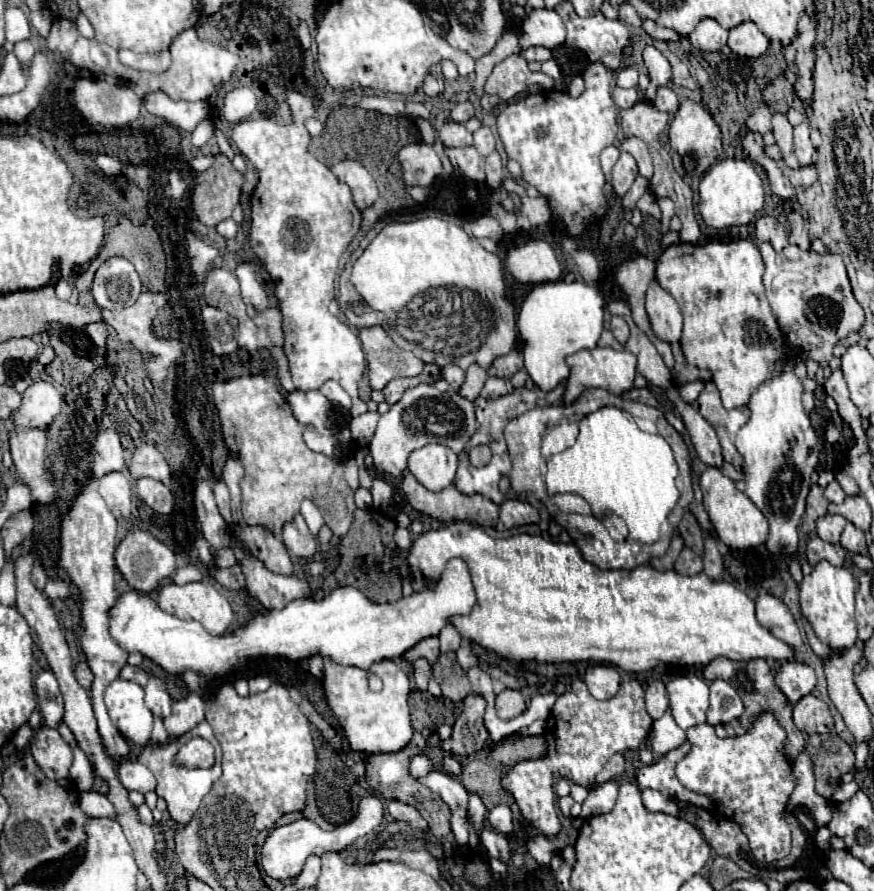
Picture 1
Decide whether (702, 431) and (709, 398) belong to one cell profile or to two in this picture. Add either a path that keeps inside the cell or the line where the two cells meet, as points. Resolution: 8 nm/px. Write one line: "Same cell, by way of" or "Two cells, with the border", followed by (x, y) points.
Two cells, with the border (693, 405), (693, 407), (714, 427), (714, 430), (716, 431), (721, 446), (723, 459), (725, 461)

